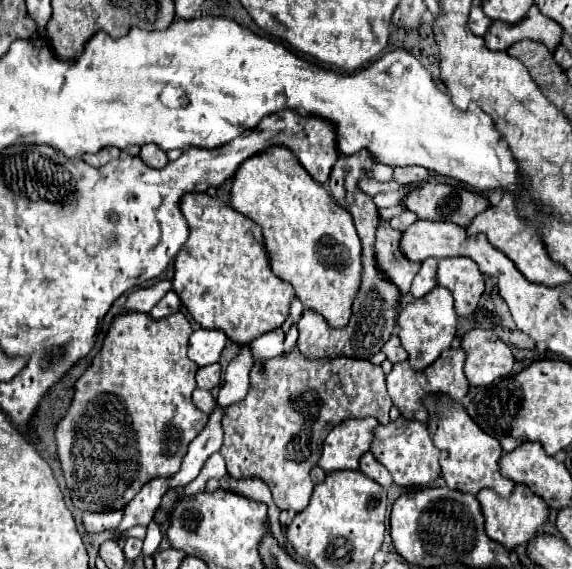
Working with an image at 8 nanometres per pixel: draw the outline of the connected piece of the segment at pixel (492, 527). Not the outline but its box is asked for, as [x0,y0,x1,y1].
[477,484,549,548]

